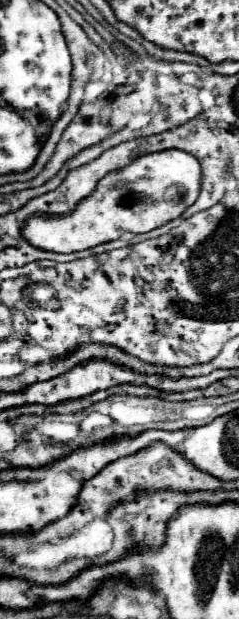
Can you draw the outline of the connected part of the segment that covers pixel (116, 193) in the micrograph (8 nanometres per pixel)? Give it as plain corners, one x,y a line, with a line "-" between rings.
179,149
141,155
117,173
105,175
93,195
63,217
37,215
23,227
23,237
37,249
73,253
119,239
123,233
147,233
177,219
199,197
201,163

